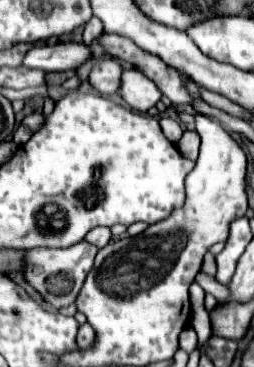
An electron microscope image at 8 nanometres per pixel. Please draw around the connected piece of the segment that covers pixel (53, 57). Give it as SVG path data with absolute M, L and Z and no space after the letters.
M57 42L41 48L33 48L27 52L23 66L39 68L43 72L63 72L63 70L77 70L85 60L89 60L91 48L83 42Z

